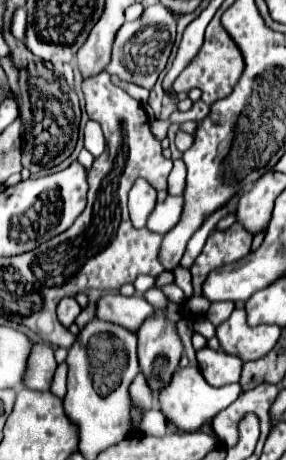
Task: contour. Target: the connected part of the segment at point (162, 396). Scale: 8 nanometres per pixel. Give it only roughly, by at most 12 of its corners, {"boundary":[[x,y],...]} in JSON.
{"boundary":[[186,355],[156,391],[166,421],[182,433],[210,423],[240,385],[212,387]]}

